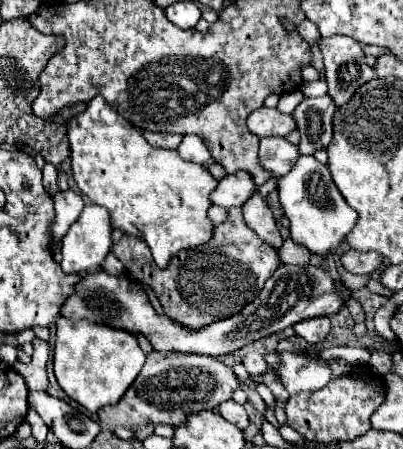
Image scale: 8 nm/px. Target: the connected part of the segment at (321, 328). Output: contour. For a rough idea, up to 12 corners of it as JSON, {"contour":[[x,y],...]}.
{"contour":[[310,318],[294,326],[310,346],[330,334],[330,318]]}

